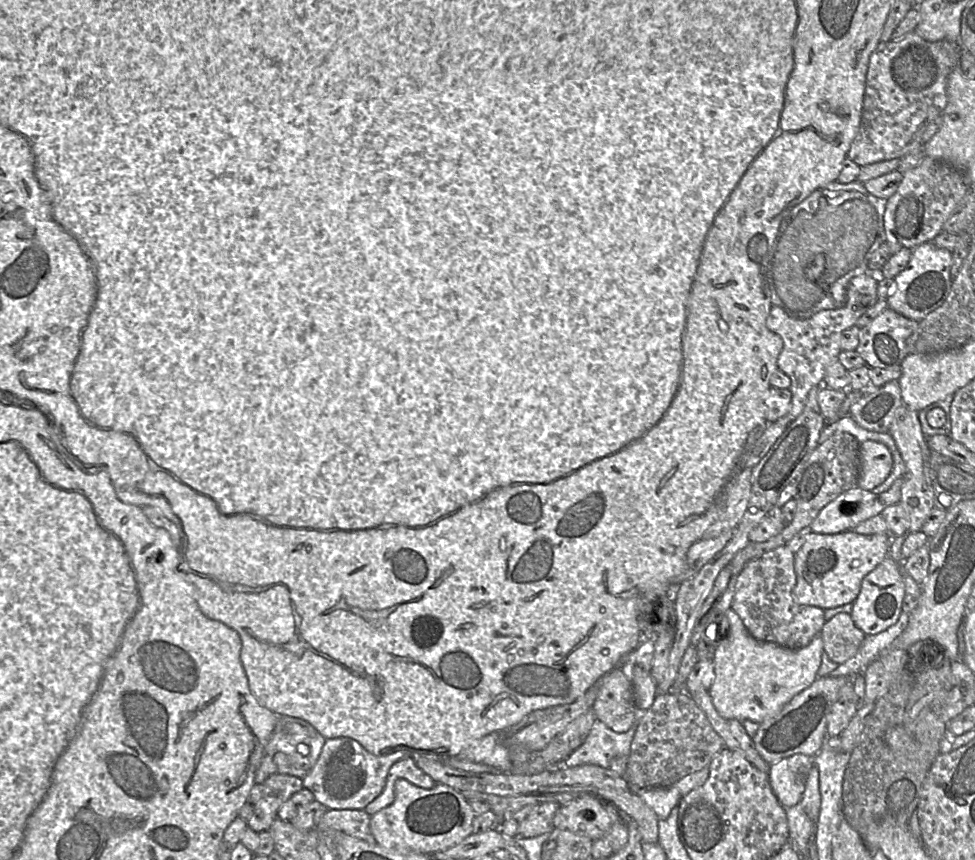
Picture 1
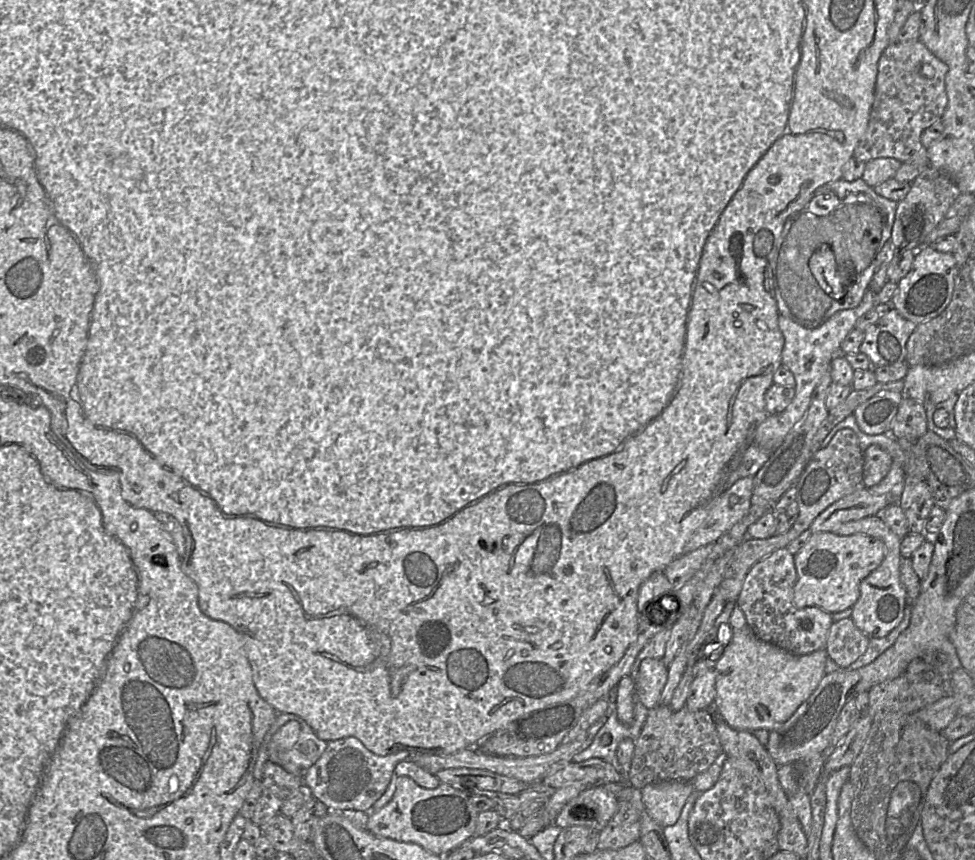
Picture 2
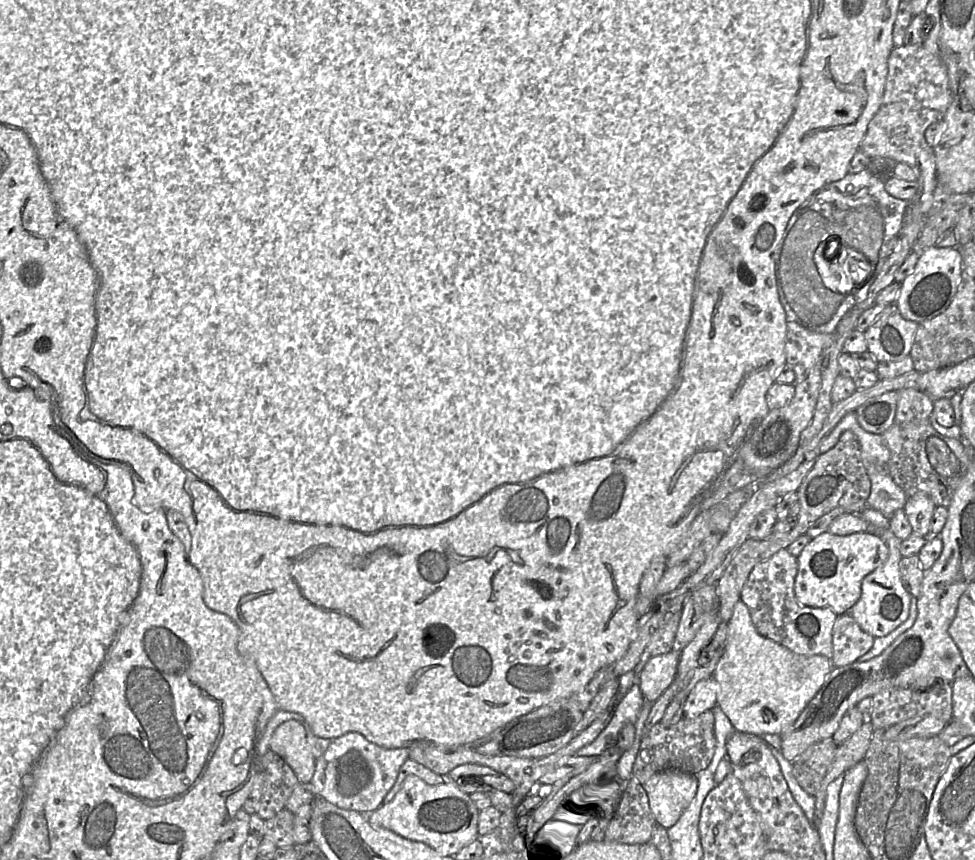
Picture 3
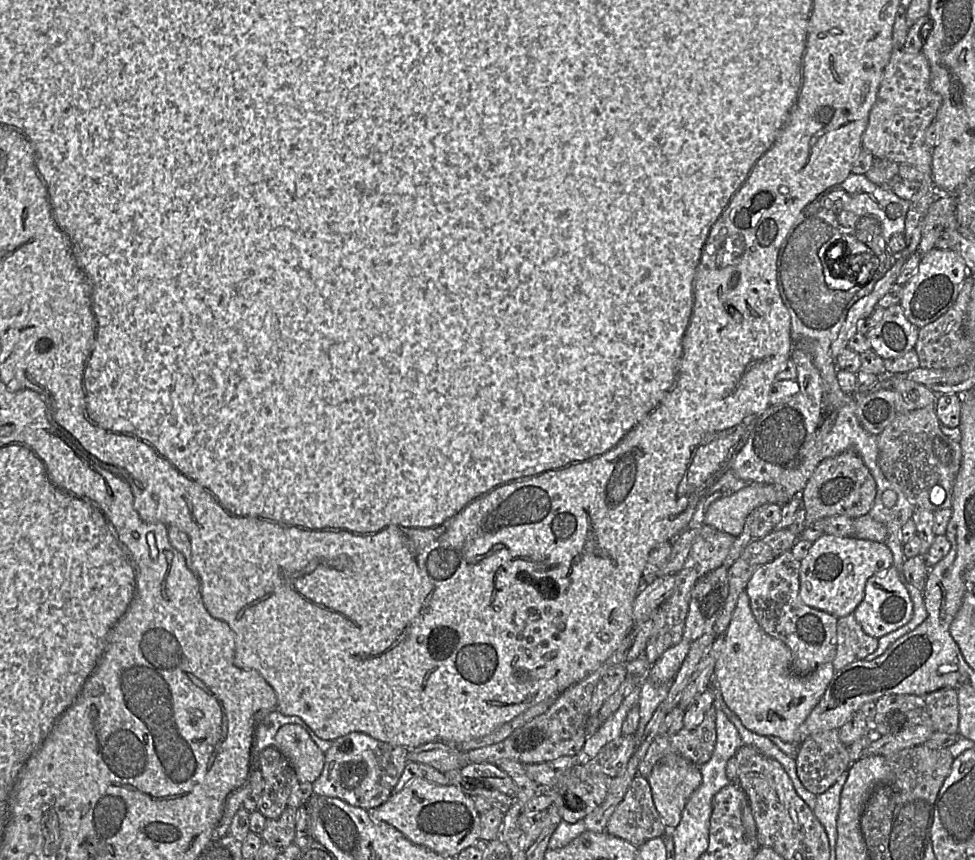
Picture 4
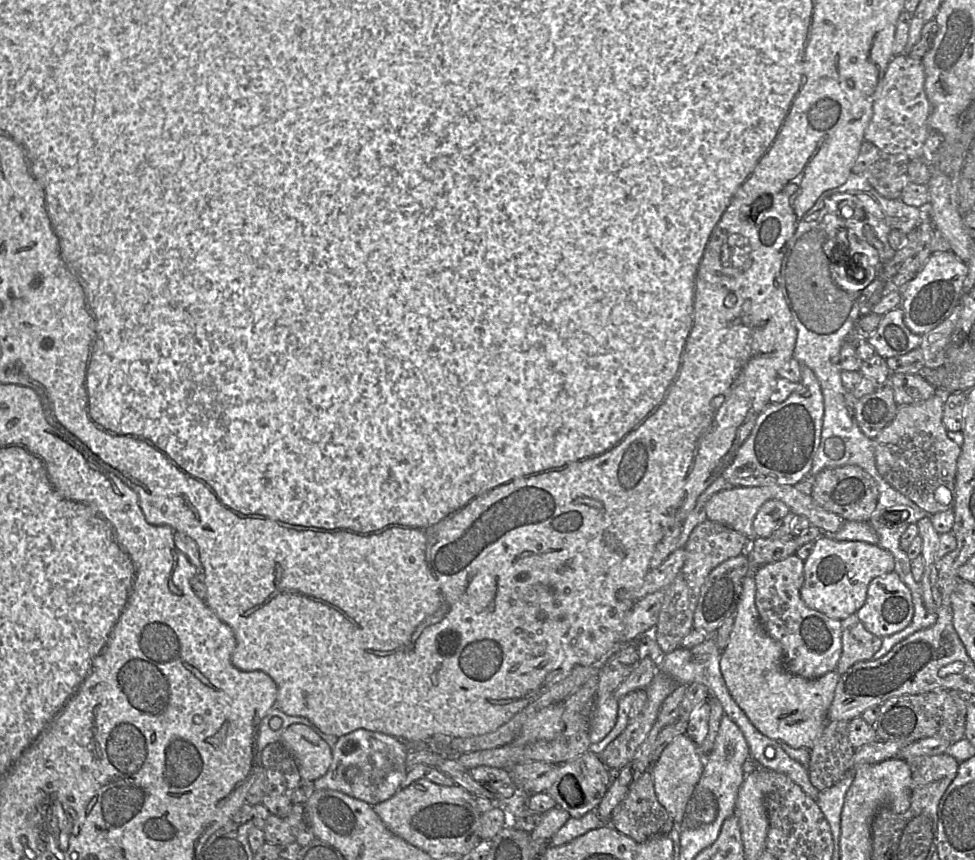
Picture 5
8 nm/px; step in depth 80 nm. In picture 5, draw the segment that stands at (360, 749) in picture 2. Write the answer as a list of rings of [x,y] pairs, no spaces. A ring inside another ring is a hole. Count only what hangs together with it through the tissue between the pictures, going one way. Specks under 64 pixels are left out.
[[[357,729],[338,737],[332,747],[332,762],[328,771],[313,781],[316,790],[334,790],[376,805],[392,797],[407,774],[407,746],[404,741],[380,732]]]

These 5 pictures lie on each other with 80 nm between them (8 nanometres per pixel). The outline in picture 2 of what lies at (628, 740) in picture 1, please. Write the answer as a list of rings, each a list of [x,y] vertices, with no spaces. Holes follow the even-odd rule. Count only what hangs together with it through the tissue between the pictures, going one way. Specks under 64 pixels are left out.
[[[612,689],[608,695],[609,707],[606,722],[595,735],[592,743],[577,753],[571,762],[580,763],[590,758],[599,758],[613,766],[618,766],[616,749],[619,743],[625,738],[637,740],[650,710],[637,699],[635,693],[634,718],[632,723],[625,725],[617,718],[615,699],[616,692],[615,689]]]

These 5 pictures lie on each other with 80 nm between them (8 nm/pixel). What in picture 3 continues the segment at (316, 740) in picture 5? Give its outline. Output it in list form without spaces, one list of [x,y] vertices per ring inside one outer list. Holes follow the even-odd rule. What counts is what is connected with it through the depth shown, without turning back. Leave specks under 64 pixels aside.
[[[288,720],[274,731],[269,750],[283,758],[292,768],[300,783],[311,781],[316,758],[306,739],[306,731],[297,720]]]

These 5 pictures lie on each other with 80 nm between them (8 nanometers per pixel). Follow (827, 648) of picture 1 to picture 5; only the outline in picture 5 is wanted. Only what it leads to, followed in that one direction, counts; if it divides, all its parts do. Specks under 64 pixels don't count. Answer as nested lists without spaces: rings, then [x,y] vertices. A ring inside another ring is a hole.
[[[856,613],[841,620],[841,627],[842,652],[836,666],[839,675],[857,662],[873,660],[882,644],[882,638],[869,632]]]

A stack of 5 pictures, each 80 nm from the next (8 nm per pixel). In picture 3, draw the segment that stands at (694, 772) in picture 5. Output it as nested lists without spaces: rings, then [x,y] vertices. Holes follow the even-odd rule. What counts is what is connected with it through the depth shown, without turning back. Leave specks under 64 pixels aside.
[[[666,769],[655,773],[642,785],[657,824],[668,829],[679,820],[694,798],[698,779],[691,773]]]

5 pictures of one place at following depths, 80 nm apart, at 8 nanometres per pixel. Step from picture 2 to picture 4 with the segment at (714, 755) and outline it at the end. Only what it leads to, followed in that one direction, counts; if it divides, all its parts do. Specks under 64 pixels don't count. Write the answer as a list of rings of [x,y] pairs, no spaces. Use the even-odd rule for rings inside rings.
[[[711,707],[703,721],[693,729],[683,728],[673,735],[658,735],[638,766],[638,776],[648,778],[655,764],[664,756],[676,753],[698,767],[707,763],[717,742],[716,711]]]

